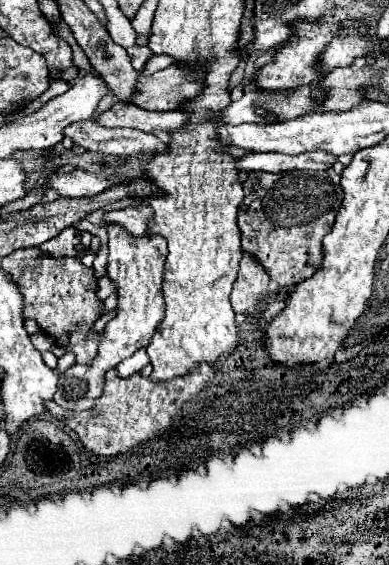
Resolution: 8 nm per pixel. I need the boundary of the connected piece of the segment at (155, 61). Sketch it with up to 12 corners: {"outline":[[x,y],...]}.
{"outline":[[152,56],[140,74],[158,72],[174,64],[174,58]]}

